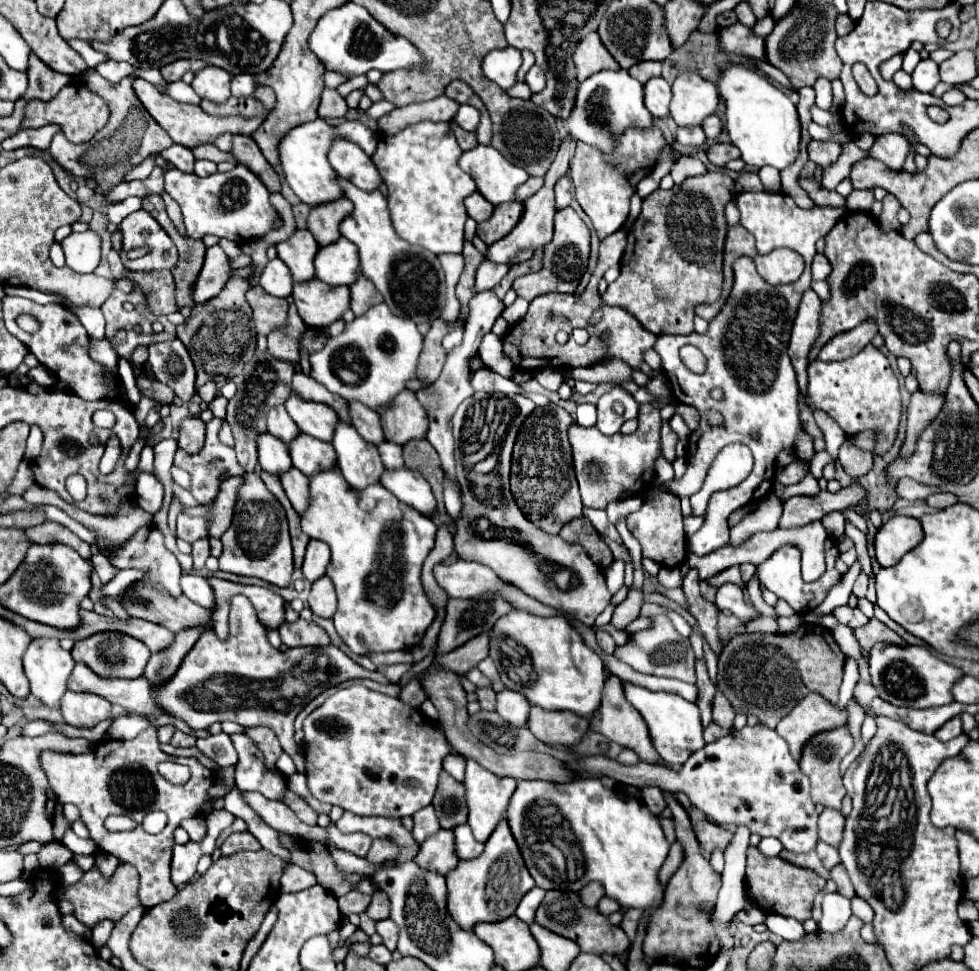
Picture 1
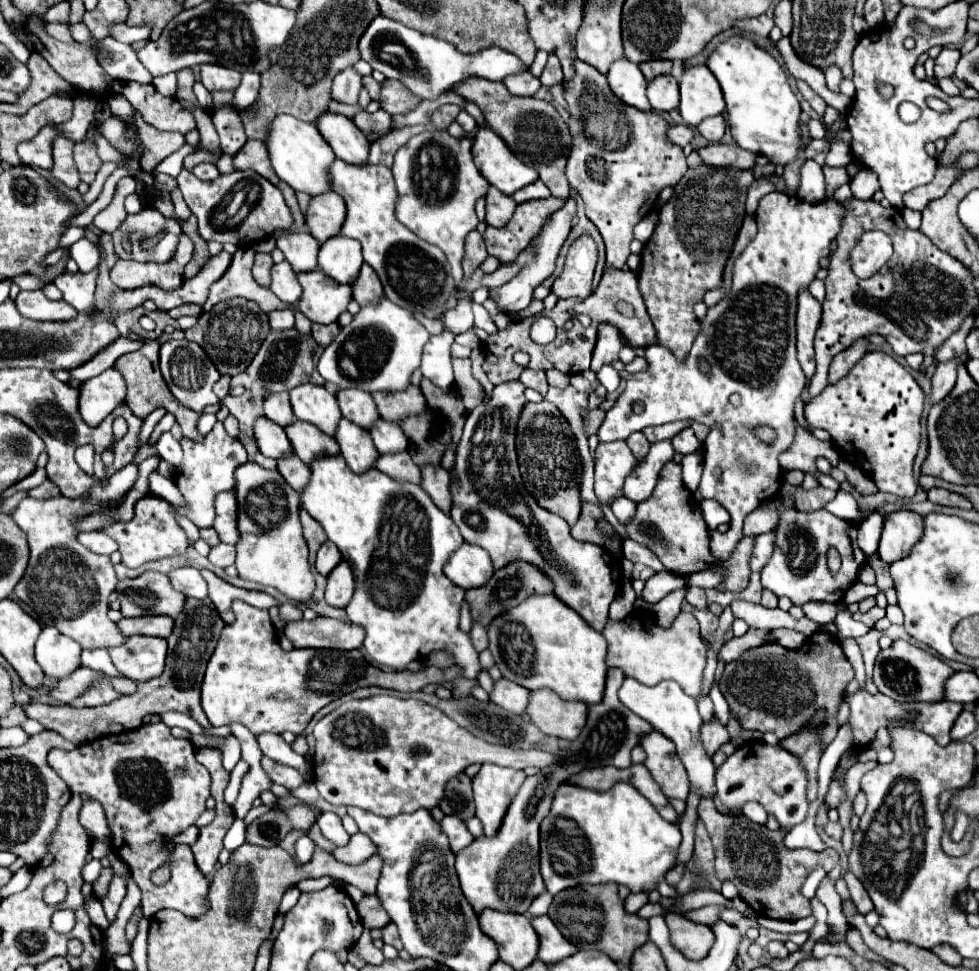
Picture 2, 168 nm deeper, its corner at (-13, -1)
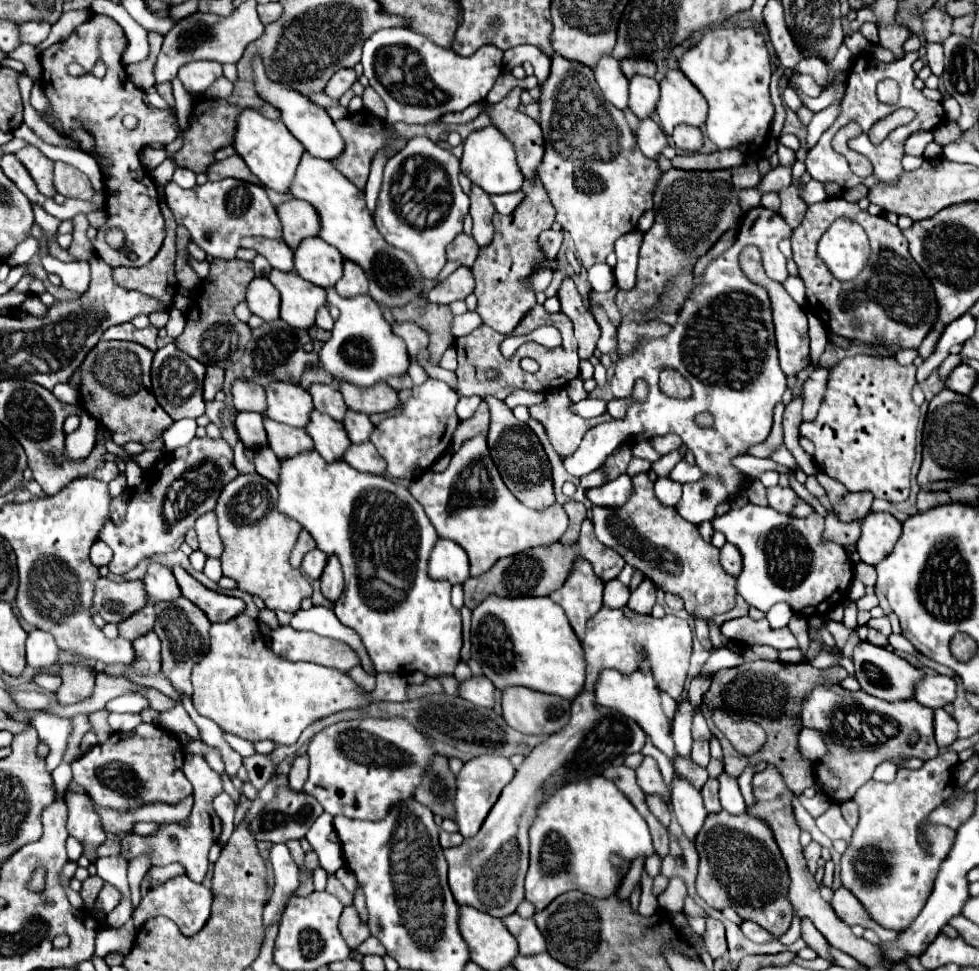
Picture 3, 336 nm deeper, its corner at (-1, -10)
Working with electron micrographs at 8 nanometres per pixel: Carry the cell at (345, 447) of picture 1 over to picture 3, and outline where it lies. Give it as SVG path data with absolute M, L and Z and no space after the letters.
M313 410L305 430L313 438L315 450L327 462L341 460L343 458L343 450L347 450L347 446L351 446L351 442L347 440L347 432L345 432L343 424L333 420L331 416L327 416L323 412L315 412Z

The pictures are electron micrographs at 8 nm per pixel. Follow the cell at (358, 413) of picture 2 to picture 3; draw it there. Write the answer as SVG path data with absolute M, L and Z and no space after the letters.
M311 384L307 392L311 392L315 410L327 412L335 420L343 420L343 412L347 412L347 406L343 404L341 392L333 384Z

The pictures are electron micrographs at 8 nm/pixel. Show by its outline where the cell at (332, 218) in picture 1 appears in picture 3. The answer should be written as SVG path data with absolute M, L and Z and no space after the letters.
M291 198L279 204L275 210L283 226L283 242L291 250L295 250L303 238L319 234L319 218L305 200Z

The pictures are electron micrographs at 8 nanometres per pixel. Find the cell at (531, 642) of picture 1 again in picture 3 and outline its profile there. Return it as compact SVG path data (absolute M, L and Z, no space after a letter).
M487 596L473 610L471 656L499 690L525 686L567 700L573 700L583 690L585 660L581 642L569 626L563 608L551 598Z

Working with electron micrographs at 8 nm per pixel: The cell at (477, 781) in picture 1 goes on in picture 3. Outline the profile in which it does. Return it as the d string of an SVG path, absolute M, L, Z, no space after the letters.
M477 756L463 764L461 772L457 774L457 792L455 792L455 822L459 826L459 832L465 838L471 838L479 832L483 820L487 818L487 812L497 802L501 790L511 782L515 774L513 764L509 758L503 756Z

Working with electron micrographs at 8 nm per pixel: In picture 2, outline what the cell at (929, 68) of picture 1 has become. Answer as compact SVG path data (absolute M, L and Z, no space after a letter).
M943 49L939 57L935 59L935 81L941 81L945 77L953 77L957 61L961 53L957 49Z

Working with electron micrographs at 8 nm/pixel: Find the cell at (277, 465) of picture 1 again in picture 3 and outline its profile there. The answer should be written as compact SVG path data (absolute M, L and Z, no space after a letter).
M237 412L235 418L237 434L243 444L251 448L259 448L259 444L267 444L267 434L263 432L263 416L257 412Z

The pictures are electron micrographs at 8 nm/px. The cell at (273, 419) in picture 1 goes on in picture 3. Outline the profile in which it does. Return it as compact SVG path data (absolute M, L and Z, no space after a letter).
M235 380L231 384L233 404L239 412L259 412L263 414L265 404L265 390L255 384L253 380Z

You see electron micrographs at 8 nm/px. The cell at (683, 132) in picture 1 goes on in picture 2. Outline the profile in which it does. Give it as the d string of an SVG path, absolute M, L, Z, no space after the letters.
M675 125L675 127L669 129L669 139L673 143L681 145L681 147L685 147L687 143L691 143L693 135L695 135L695 131L691 127L687 127L687 125Z

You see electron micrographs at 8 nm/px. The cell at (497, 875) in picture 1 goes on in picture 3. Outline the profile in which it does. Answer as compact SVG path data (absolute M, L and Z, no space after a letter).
M581 692L573 700L569 724L533 748L517 768L513 780L503 788L479 834L463 840L457 848L443 850L449 862L449 886L457 904L473 906L497 918L513 914L525 898L523 880L529 866L529 828L537 806L571 780L599 776L609 766L621 766L625 750L627 756L641 752L645 740L647 734L635 720L611 708L599 708L593 692Z

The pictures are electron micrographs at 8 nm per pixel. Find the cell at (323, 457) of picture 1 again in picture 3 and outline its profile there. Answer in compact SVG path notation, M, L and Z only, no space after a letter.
M265 420L265 432L271 450L283 458L283 456L297 456L299 452L313 450L313 440L307 436L303 428L293 428L287 424L279 424L275 420Z

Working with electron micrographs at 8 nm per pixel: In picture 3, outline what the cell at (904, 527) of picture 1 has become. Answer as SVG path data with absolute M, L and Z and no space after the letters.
M869 512L861 520L861 536L855 544L861 560L865 564L875 566L891 548L895 540L901 536L901 522L893 518L889 512Z

